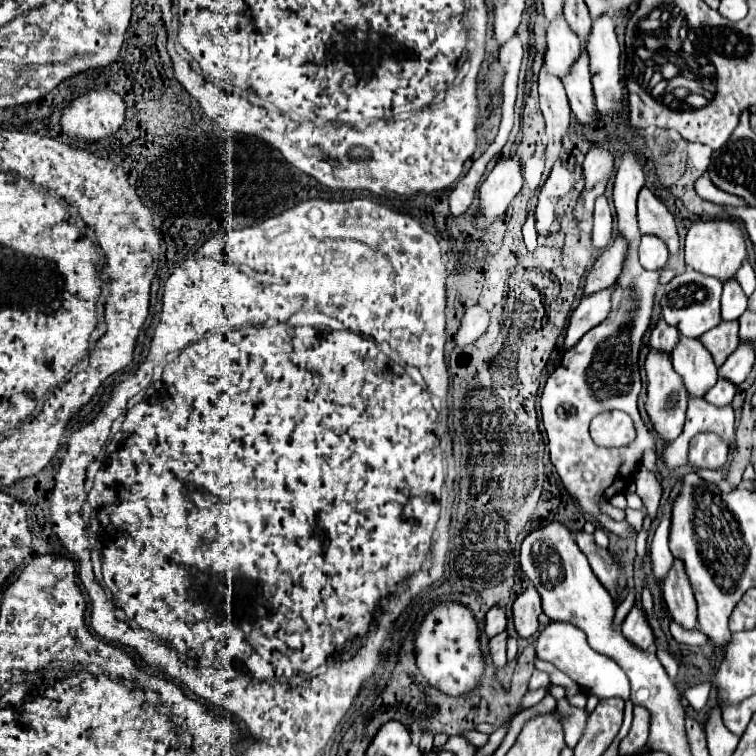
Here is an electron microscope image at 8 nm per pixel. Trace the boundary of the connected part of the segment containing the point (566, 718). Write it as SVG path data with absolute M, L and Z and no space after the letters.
M563 697L557 701L557 711L563 717L563 731L565 731L565 741L569 747L575 747L577 741L581 739L581 733L585 729L587 713L579 707L569 705L569 701Z

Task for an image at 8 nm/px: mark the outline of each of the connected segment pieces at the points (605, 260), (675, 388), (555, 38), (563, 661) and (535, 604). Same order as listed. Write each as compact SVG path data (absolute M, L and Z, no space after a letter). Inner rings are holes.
M617 237L613 241L613 247L605 249L595 265L591 267L587 279L585 279L585 287L583 287L583 295L593 295L597 291L603 291L603 289L609 289L617 277L619 277L619 271L621 271L621 265L625 261L625 239L623 237Z
M649 353L647 361L645 361L645 371L647 371L647 415L653 423L653 429L667 441L675 441L681 431L683 431L683 423L685 423L685 411L687 411L687 393L685 387L681 385L681 377L673 371L671 365L671 357L661 357L659 353Z
M563 15L553 19L547 27L547 71L557 77L563 77L563 73L569 71L569 65L577 59L577 53L581 53L581 43L575 31L571 31Z
M549 623L539 633L535 649L537 649L539 659L553 663L557 669L561 669L565 675L569 675L577 685L581 685L581 689L587 691L589 695L595 695L597 699L609 699L609 697L619 697L623 701L629 699L629 679L623 673L623 669L613 659L591 649L585 633L581 629L577 629L575 625Z
M527 587L517 601L513 603L513 623L521 637L531 637L533 631L539 629L539 615L541 609L541 597L535 587Z

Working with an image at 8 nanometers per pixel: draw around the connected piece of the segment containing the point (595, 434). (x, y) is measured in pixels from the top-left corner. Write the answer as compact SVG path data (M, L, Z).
M603 411L591 421L591 439L601 447L621 447L633 437L633 421L623 411Z

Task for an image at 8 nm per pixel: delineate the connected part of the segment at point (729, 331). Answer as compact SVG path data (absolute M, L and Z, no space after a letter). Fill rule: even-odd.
M721 321L717 327L701 335L701 343L705 349L713 355L715 365L719 367L721 363L727 361L727 357L737 349L739 345L739 323L737 321Z

